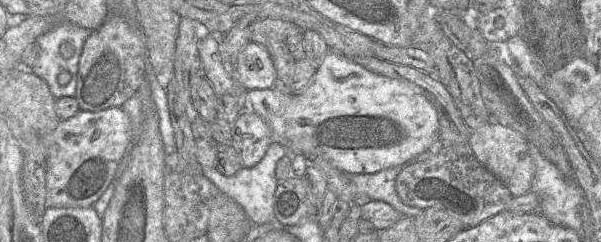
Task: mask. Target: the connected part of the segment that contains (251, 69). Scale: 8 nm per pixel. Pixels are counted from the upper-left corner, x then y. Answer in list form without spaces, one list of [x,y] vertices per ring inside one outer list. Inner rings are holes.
[[[249,42],[239,53],[234,78],[247,90],[269,89],[275,82],[276,71],[267,49]]]

